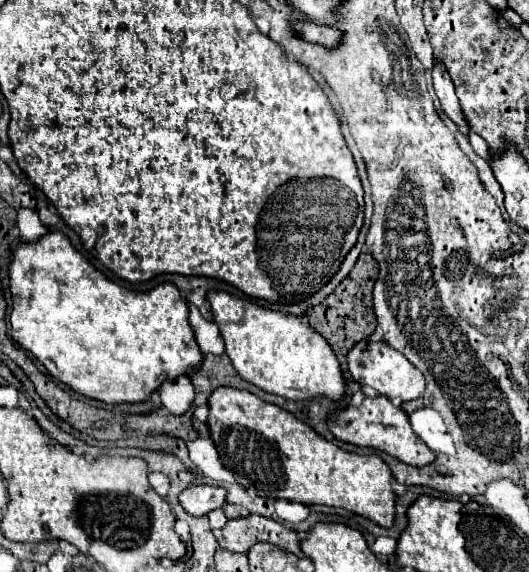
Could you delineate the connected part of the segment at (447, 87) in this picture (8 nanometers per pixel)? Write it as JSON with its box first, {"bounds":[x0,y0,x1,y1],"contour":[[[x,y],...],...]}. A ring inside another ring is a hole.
{"bounds":[433,64,469,132],"contour":[[[433,64],[433,84],[435,84],[435,92],[441,100],[441,106],[445,110],[445,114],[459,126],[461,132],[469,132],[469,126],[467,126],[467,120],[465,120],[465,114],[461,112],[461,106],[459,106],[459,100],[457,100],[457,94],[455,94],[455,86],[449,78],[449,72],[445,72],[445,66],[443,64]]]}

